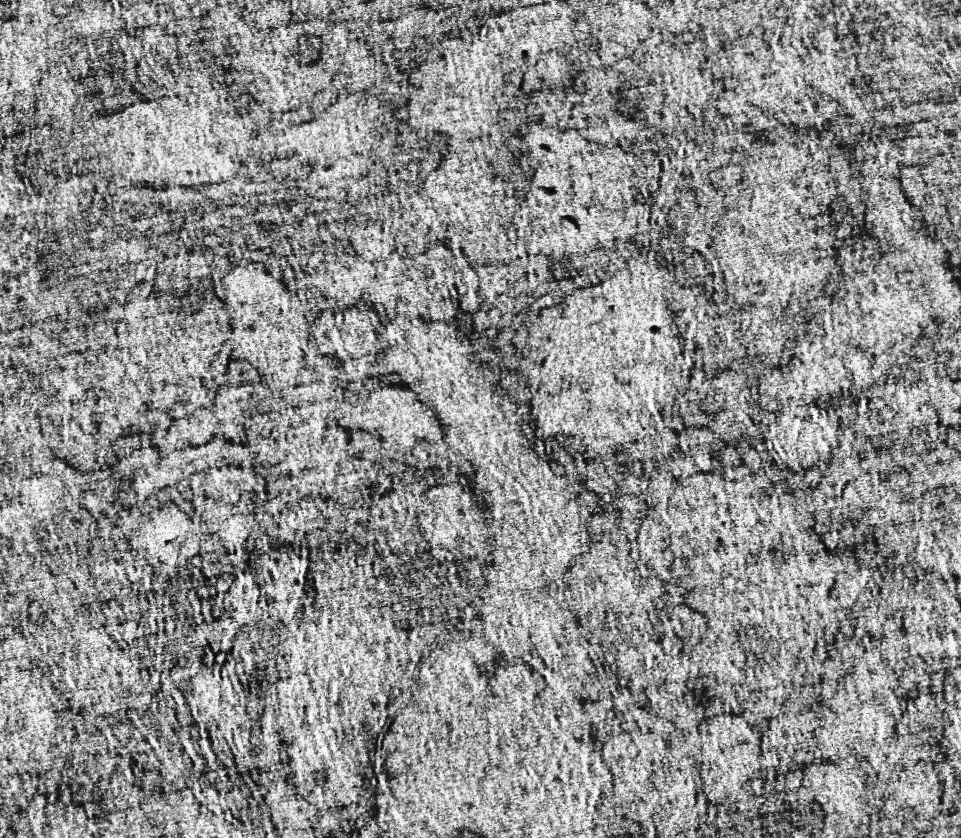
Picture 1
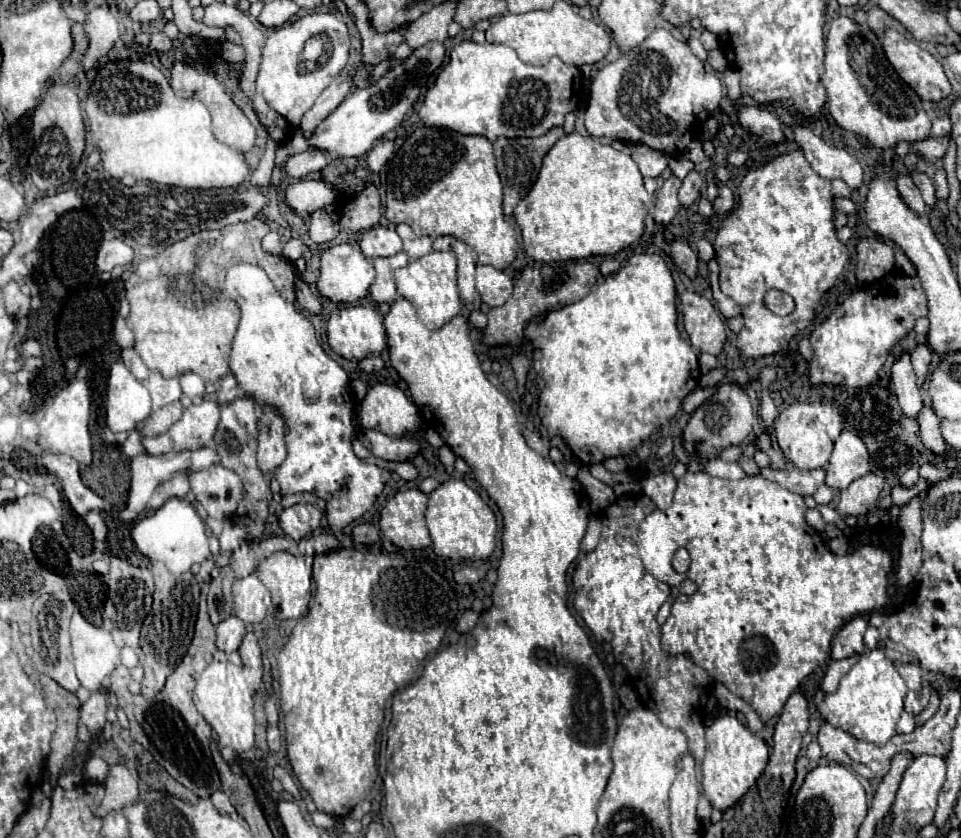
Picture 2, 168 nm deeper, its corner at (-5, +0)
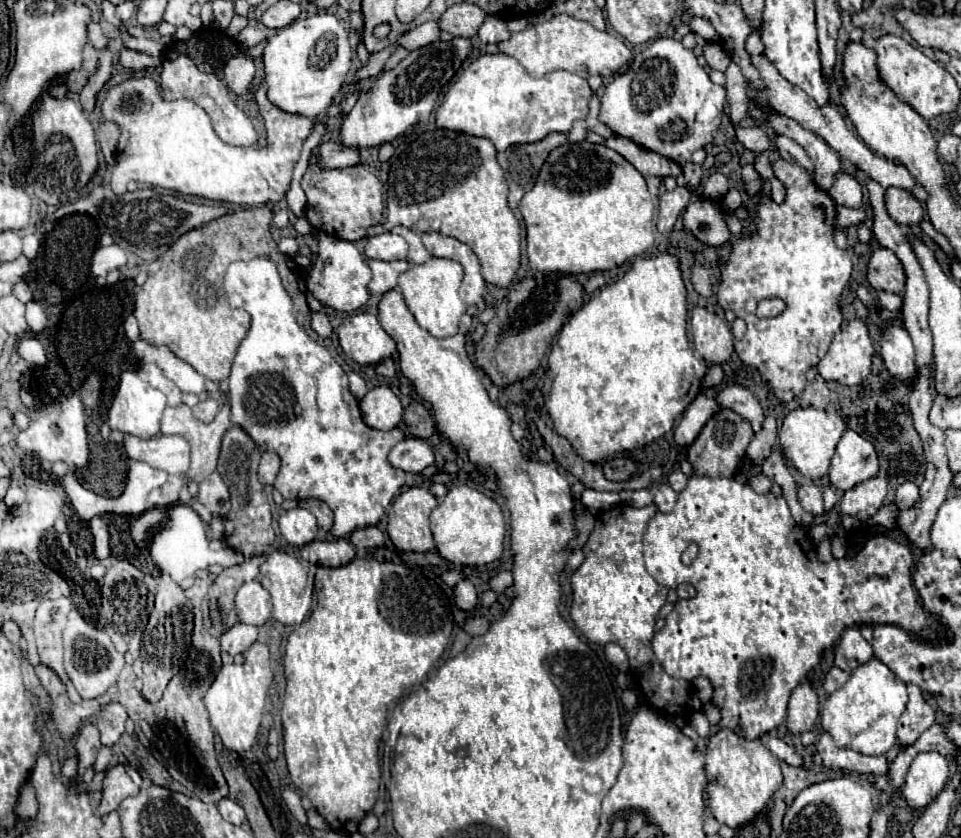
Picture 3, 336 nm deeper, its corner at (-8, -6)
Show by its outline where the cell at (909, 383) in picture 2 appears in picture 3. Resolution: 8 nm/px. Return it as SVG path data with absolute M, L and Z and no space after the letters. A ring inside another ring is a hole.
M891 324L881 336L881 358L889 374L901 382L911 382L915 376L915 350L907 330L901 324Z

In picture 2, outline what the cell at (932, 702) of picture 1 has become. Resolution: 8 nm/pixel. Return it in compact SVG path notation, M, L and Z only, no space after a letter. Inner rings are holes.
M902 712L902 718L900 718L900 722L896 724L896 732L898 732L898 734L908 734L908 732L912 732L914 728L916 728L916 716Z

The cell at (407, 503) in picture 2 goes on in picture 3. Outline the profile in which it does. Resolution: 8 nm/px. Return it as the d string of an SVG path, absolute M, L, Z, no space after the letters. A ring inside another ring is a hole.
M409 488L399 494L387 512L387 534L391 542L405 552L435 550L433 534L429 530L429 514L435 506L435 496L425 488Z

